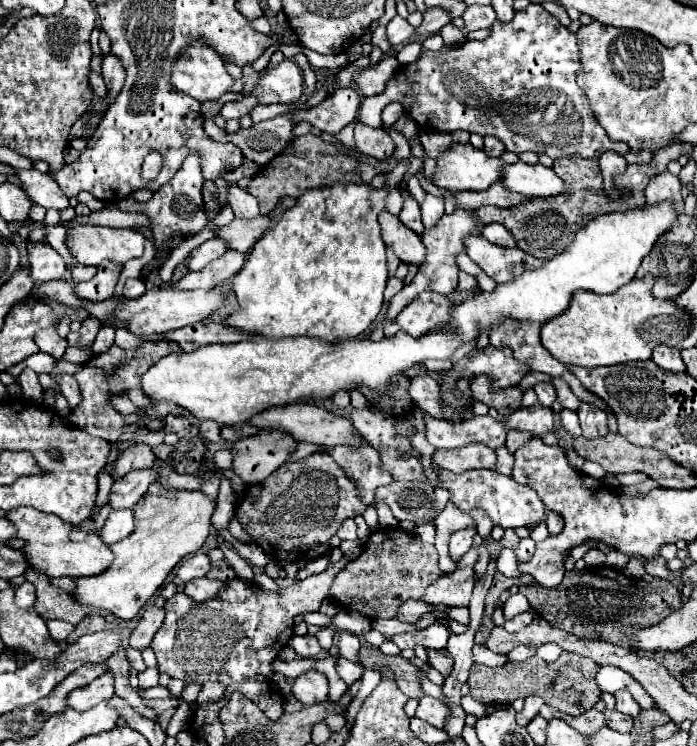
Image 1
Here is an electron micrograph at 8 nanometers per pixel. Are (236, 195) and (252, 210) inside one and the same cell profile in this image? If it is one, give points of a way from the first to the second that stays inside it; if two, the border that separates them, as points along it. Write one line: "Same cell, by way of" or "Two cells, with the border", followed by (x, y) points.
Same cell, by way of (243, 205)

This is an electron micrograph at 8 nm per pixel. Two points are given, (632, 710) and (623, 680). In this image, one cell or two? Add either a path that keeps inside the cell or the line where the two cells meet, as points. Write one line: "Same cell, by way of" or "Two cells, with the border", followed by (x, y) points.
Two cells, with the border (614, 694), (619, 690), (628, 690), (633, 695), (633, 698), (639, 703), (639, 706), (642, 709)

